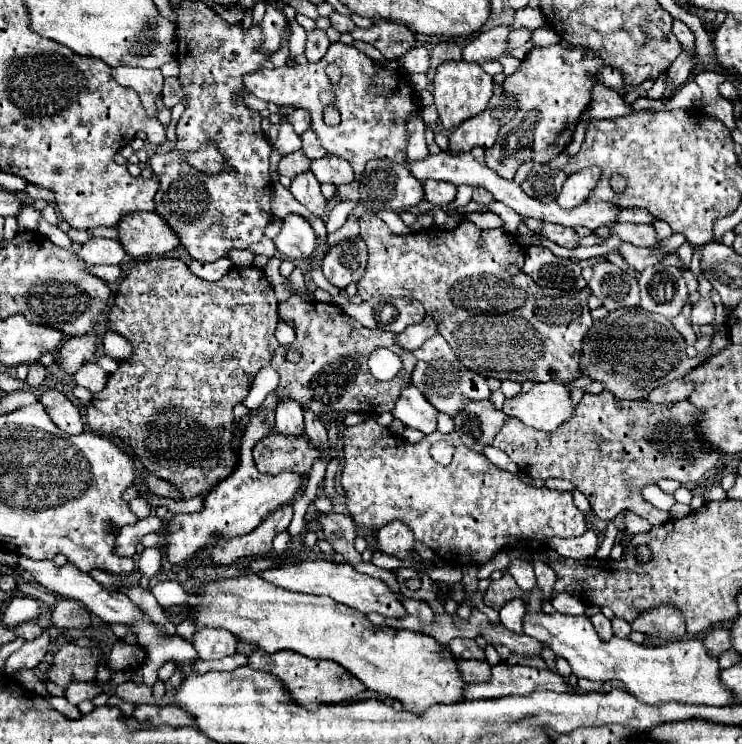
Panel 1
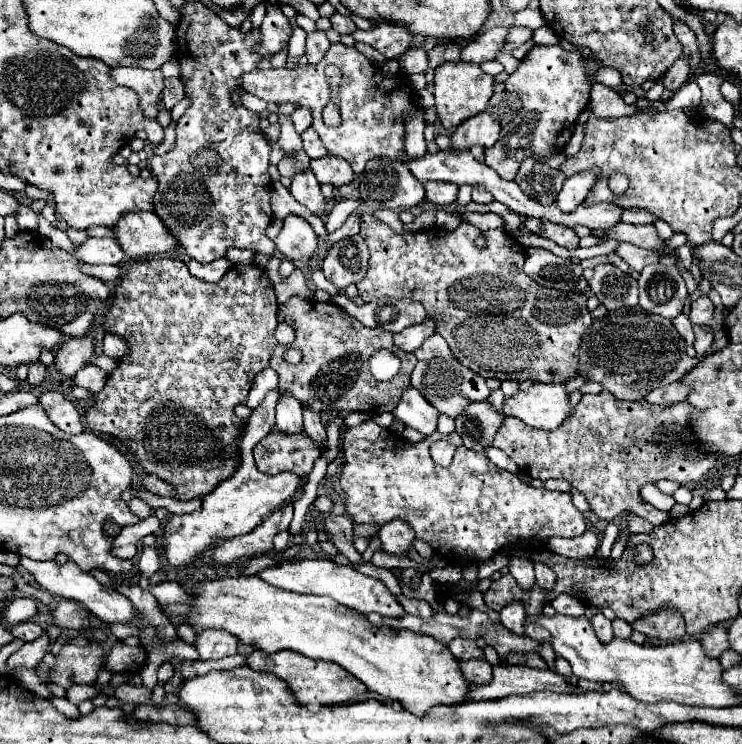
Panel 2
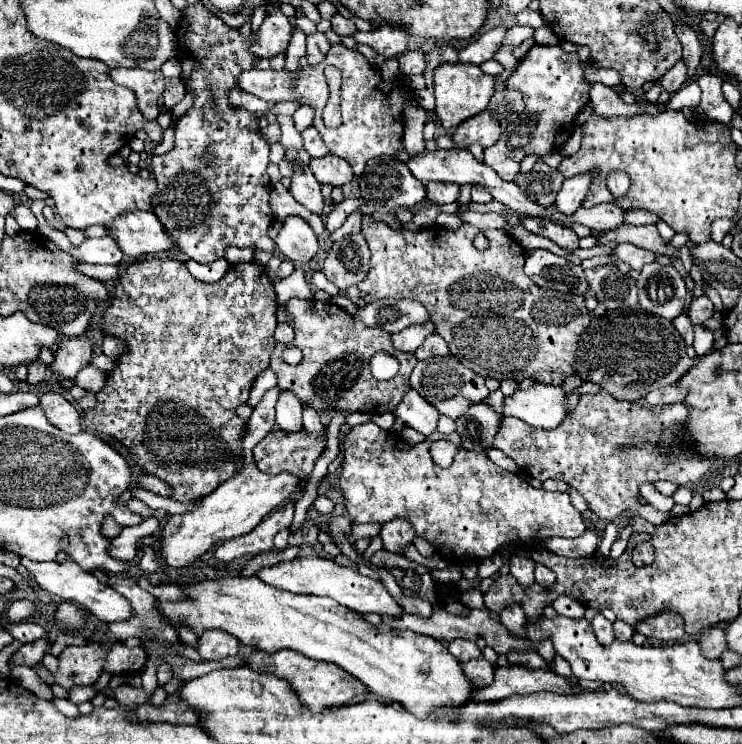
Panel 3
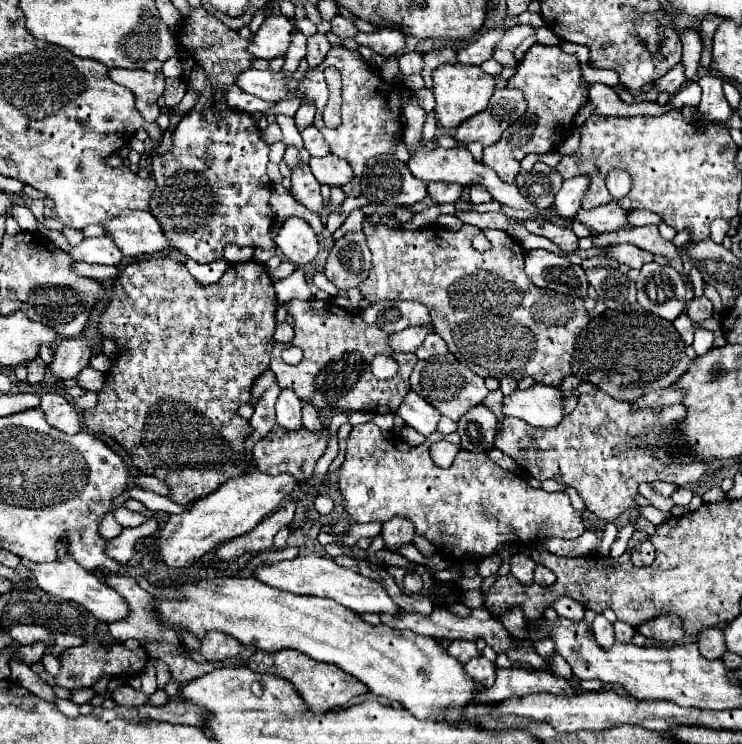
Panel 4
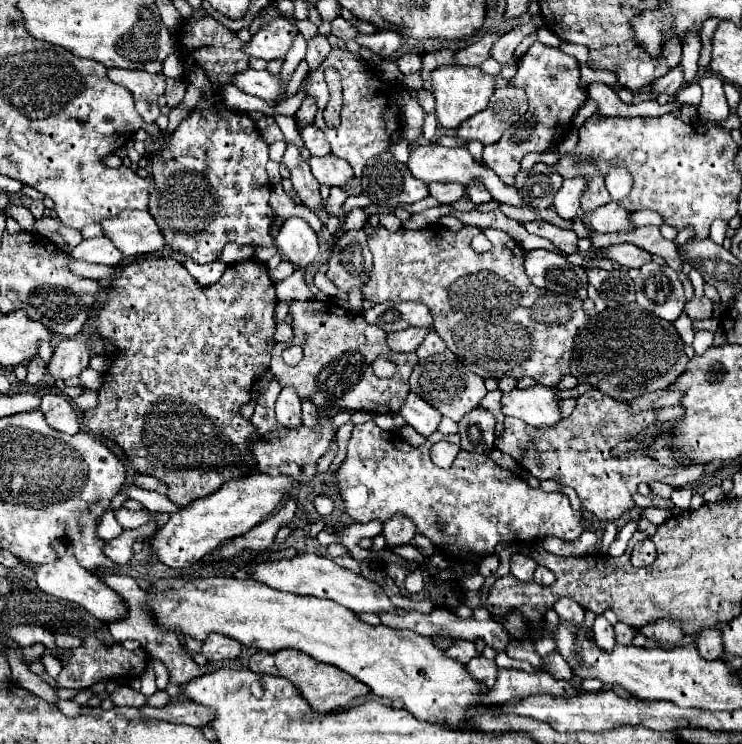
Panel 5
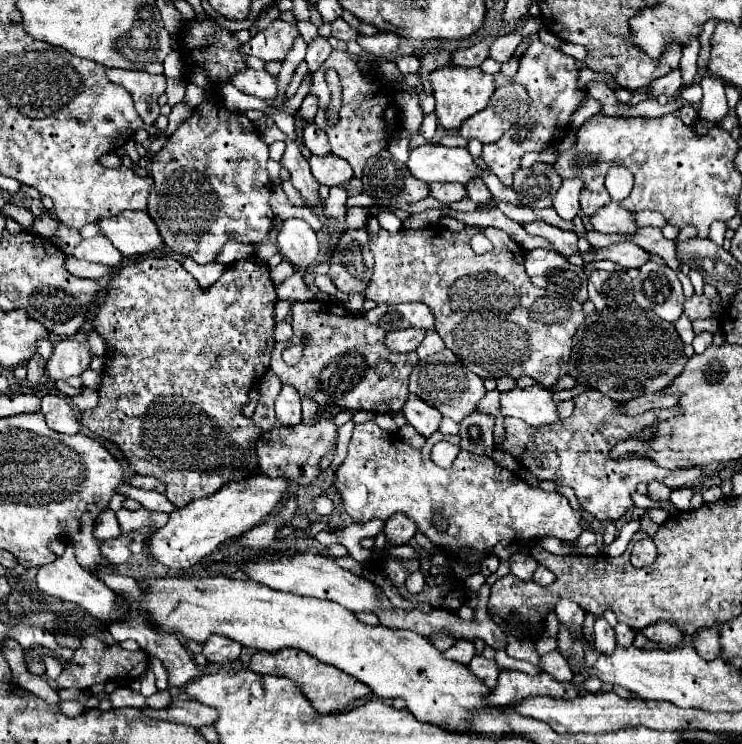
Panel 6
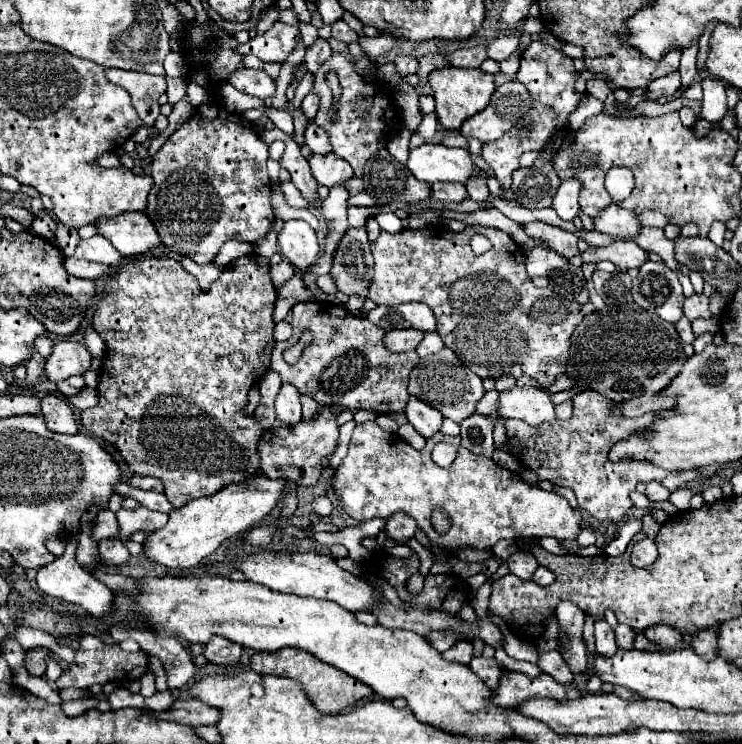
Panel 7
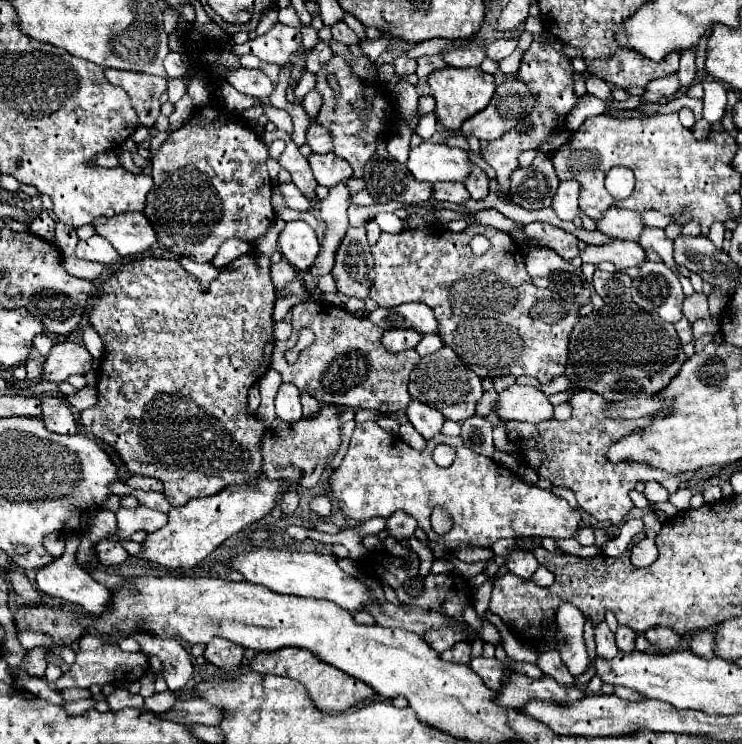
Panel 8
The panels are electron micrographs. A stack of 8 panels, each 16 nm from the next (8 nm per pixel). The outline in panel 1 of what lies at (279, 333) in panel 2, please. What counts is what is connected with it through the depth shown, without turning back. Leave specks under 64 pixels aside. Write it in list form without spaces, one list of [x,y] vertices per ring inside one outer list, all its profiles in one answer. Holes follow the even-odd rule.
[[[278,322],[278,328],[276,328],[276,340],[281,345],[288,346],[294,342],[296,338],[294,328],[288,326],[286,322]]]

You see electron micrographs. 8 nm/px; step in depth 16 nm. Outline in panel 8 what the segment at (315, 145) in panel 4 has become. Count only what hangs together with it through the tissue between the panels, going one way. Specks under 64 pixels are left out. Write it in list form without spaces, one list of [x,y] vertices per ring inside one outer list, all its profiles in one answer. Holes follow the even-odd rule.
[[[312,124],[306,138],[312,152],[318,152],[318,154],[332,152],[332,132],[328,132],[328,128],[322,128],[320,124]]]

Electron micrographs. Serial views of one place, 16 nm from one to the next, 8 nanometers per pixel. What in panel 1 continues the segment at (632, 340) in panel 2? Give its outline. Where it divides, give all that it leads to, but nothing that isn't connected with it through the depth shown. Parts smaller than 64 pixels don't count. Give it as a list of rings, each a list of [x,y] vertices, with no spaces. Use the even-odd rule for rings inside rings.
[[[618,308],[604,320],[596,320],[580,350],[580,372],[584,378],[592,378],[604,384],[604,390],[612,392],[620,400],[642,400],[658,386],[682,378],[698,364],[696,358],[688,358],[686,342],[672,326],[672,322],[660,314],[636,308]]]

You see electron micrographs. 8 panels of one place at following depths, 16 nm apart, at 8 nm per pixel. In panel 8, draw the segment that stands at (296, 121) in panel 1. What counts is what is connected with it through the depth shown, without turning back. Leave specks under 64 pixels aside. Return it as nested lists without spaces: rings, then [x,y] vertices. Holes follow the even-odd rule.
[[[310,90],[310,92],[306,94],[306,98],[304,98],[302,106],[306,108],[306,112],[308,112],[310,116],[316,116],[316,114],[318,114],[318,110],[320,110],[320,92]]]

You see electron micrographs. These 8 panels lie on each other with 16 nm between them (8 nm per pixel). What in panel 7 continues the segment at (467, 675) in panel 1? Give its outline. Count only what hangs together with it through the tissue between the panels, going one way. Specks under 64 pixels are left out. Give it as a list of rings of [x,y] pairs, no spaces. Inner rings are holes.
[[[484,656],[474,658],[474,660],[470,662],[470,668],[472,668],[474,674],[478,674],[478,676],[484,680],[484,684],[486,684],[490,690],[496,690],[496,688],[498,688],[500,678],[502,678],[502,674],[506,672],[506,668],[502,668],[496,658],[484,658]]]

